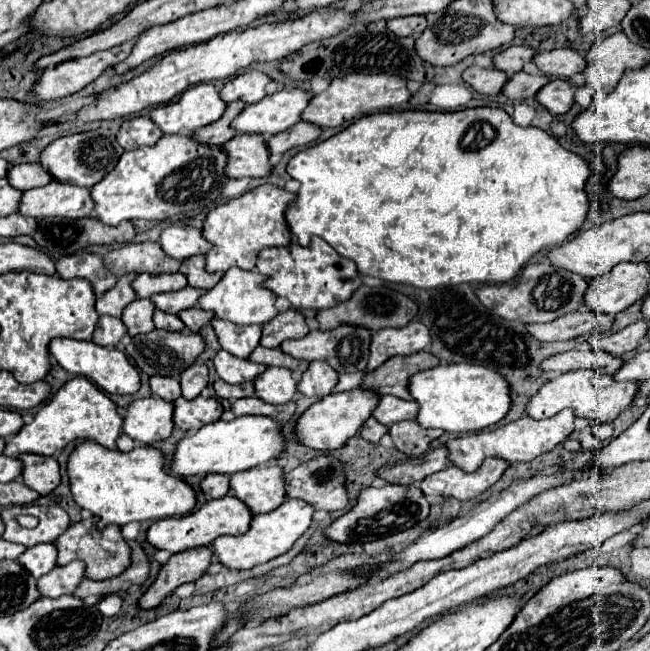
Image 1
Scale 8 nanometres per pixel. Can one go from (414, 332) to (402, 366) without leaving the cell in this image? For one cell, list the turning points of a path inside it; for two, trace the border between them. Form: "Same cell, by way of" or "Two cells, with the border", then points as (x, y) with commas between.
Two cells, with the border (368, 370), (377, 369), (377, 367), (380, 367), (385, 361), (391, 360), (391, 357), (411, 356), (415, 353), (420, 353), (428, 350)

